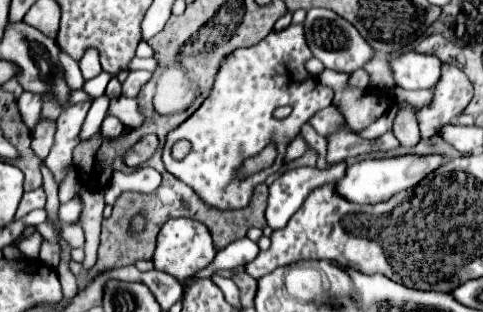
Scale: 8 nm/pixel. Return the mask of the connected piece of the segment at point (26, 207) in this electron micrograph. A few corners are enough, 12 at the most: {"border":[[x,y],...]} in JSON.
{"border":[[44,186],[24,192],[16,218],[46,204]]}

